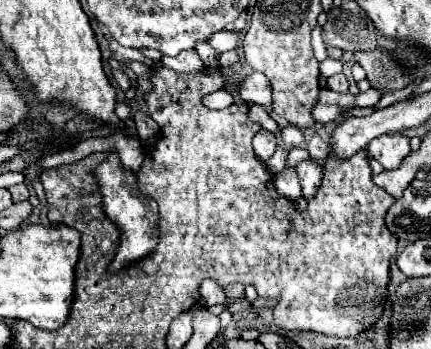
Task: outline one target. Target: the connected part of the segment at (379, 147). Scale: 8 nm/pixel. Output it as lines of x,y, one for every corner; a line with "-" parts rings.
402,133
380,135
370,141
368,151
384,169
398,169
404,161
404,155
410,153
410,141

